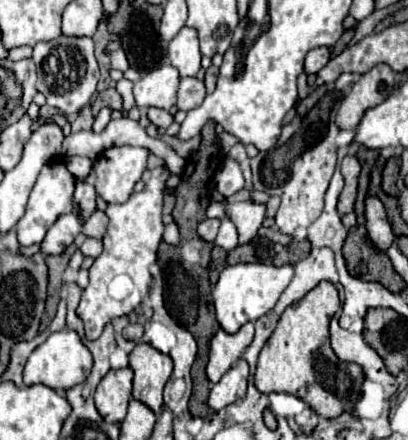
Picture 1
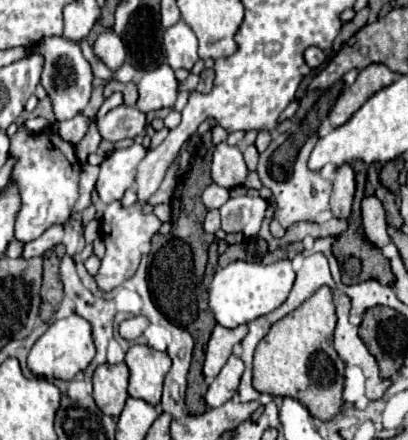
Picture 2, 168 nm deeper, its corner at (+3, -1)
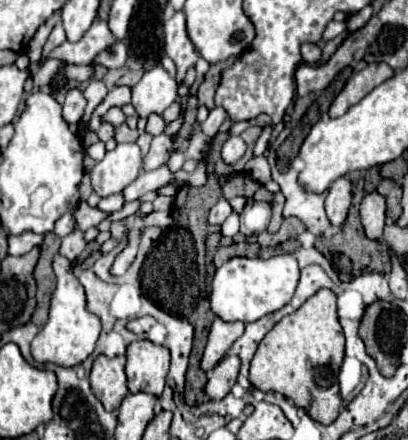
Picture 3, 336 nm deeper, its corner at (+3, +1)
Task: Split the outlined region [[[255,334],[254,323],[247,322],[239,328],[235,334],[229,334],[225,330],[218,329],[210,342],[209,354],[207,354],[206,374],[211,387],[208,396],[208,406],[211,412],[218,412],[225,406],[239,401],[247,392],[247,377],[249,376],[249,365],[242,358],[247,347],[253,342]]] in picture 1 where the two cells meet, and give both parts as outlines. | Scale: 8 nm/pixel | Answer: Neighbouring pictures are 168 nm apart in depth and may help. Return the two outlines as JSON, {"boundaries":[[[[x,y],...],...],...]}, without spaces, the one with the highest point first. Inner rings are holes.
{"boundaries":[[[[252,322],[243,324],[235,334],[218,329],[211,339],[209,354],[207,354],[206,374],[211,384],[219,382],[237,360],[242,358],[247,347],[253,342],[254,334]]],[[[239,358],[219,382],[211,384],[208,396],[208,406],[210,406],[211,412],[218,412],[225,406],[243,398],[247,392],[248,376],[249,365],[245,359]]]]}

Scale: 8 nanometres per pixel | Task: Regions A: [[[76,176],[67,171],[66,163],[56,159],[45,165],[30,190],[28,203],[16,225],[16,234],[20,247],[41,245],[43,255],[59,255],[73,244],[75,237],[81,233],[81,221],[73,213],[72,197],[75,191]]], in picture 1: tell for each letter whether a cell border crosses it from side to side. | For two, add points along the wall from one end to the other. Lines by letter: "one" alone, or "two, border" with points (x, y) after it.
A: two, border (72, 213), (63, 214), (48, 229), (40, 244)

